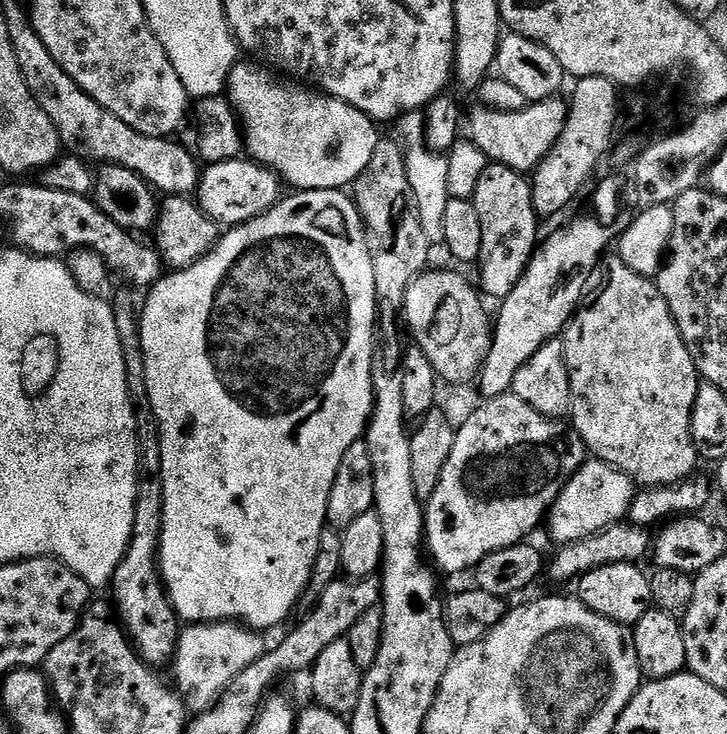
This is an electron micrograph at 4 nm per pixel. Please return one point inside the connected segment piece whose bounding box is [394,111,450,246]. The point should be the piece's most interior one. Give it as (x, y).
(428, 170)

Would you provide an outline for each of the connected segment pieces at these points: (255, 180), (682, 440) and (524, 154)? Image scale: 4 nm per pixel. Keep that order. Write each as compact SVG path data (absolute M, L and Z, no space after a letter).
M251 158L209 164L200 173L198 203L209 218L221 226L235 226L261 216L282 199L282 181L272 169Z
M619 254L605 255L598 268L598 280L599 276L601 292L597 294L596 301L593 304L585 303L576 315L569 320L568 327L562 333L564 357L570 374L570 390L572 391L570 421L572 420L573 426L576 427L573 428L575 435L579 436L585 449L595 459L622 470L622 474L629 476L632 483L637 486L657 488L658 486L677 484L687 480L697 471L696 464L698 465L696 447L690 434L690 414L694 410L694 398L698 398L698 386L702 383L702 377L696 371L694 358L670 314L670 306L666 306L666 298L662 298L662 294L649 277L640 276L634 270L630 270L630 266L626 266L622 262Z
M553 98L550 100L542 100L532 102L525 106L521 112L495 112L493 108L476 106L472 112L472 117L467 117L466 132L470 135L471 143L478 146L478 150L482 150L482 154L486 154L489 161L494 164L505 164L513 168L515 172L525 174L531 173L542 162L542 158L546 158L550 154L550 150L558 142L558 138L566 124L568 117L569 101L564 98Z

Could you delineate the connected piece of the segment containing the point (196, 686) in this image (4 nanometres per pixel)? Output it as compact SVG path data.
M213 622L210 624L188 624L176 642L176 680L174 684L183 693L184 703L192 714L199 714L216 703L224 689L263 656L266 645L259 631L245 628L239 622Z

